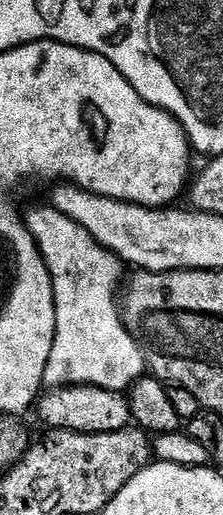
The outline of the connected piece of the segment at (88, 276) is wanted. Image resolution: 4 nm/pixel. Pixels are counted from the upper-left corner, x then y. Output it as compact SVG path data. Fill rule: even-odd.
M53 206L45 207L32 209L24 216L24 223L38 245L54 287L56 334L48 364L54 364L58 372L50 368L50 380L54 380L54 390L62 388L58 380L66 380L66 376L74 376L74 386L98 380L95 387L101 388L102 380L122 376L122 372L118 372L122 360L130 364L130 360L138 360L142 353L137 342L126 333L116 296L114 300L114 291L124 280L124 264L113 252L96 243L75 220L69 220ZM102 364L106 364L106 368L102 368Z

